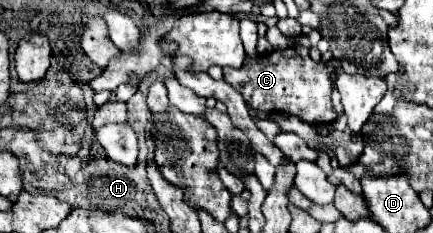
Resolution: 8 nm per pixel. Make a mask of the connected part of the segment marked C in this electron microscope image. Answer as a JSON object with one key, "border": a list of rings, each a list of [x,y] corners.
{"border":[[[295,44],[287,50],[275,50],[265,56],[247,58],[239,70],[223,68],[223,80],[229,82],[241,96],[245,104],[261,112],[287,112],[299,120],[317,126],[331,124],[337,120],[337,112],[331,104],[333,66],[319,64],[309,56],[309,50],[301,44]]]}

